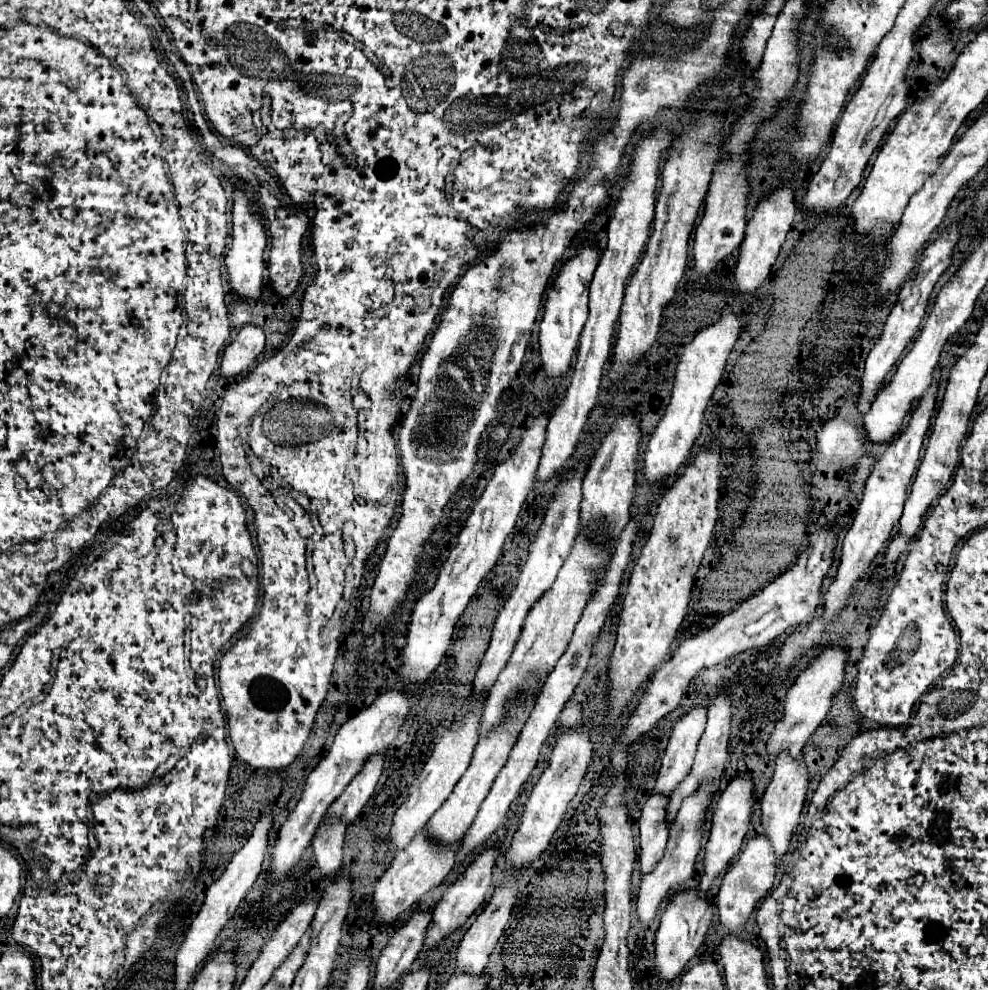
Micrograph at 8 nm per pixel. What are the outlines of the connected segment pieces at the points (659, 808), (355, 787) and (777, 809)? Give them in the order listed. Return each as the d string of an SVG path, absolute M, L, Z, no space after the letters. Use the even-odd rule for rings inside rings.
M653 794L645 802L639 818L639 840L641 840L641 872L649 874L661 860L669 836L667 824L667 804L669 798L663 794Z
M379 752L377 756L371 756L361 766L357 776L353 776L353 780L349 782L345 792L329 808L329 814L339 816L345 822L353 822L361 814L363 806L367 804L367 800L373 794L375 784L381 776L381 770L383 770L383 762L385 762L385 752Z
M783 752L777 758L775 774L773 774L763 798L761 798L761 812L763 812L761 830L763 830L763 834L769 836L779 858L791 846L791 834L795 832L795 828L799 824L799 816L801 816L801 810L807 800L807 790L809 790L809 772L807 772L803 758L793 758L787 752Z

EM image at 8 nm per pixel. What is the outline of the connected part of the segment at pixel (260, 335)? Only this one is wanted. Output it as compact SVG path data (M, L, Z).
M245 324L237 336L227 344L221 362L221 374L225 378L237 376L247 370L265 348L265 332L261 326Z

